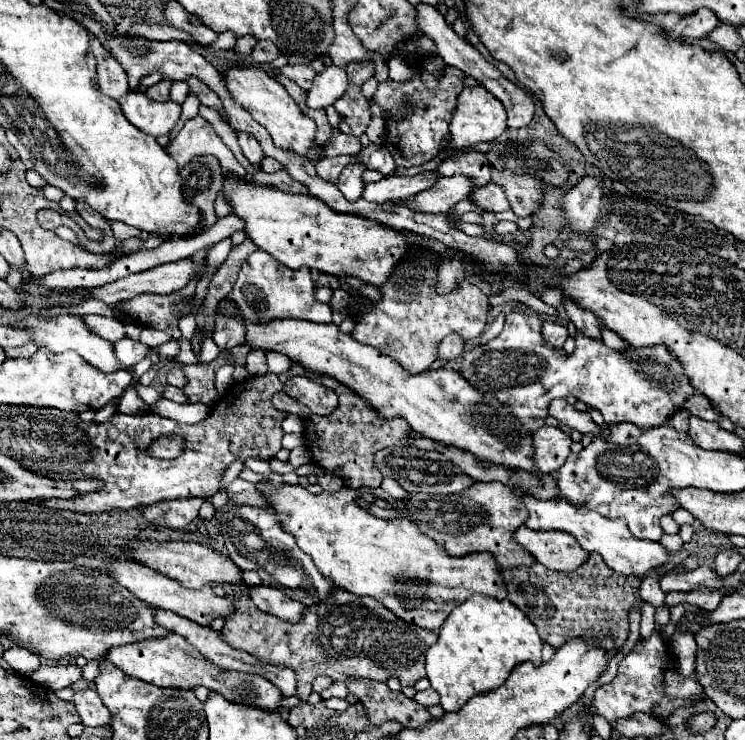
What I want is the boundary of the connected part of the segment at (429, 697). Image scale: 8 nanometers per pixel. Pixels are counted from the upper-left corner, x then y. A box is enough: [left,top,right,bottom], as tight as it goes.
[413,689,439,707]

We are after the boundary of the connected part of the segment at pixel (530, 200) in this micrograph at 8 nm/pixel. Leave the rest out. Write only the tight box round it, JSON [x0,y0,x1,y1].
[493,169,543,217]

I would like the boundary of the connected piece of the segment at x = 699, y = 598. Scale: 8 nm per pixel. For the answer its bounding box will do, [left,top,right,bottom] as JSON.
[667,589,725,609]

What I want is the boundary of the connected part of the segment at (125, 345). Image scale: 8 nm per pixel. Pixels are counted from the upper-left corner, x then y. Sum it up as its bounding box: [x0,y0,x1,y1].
[115,337,155,367]

